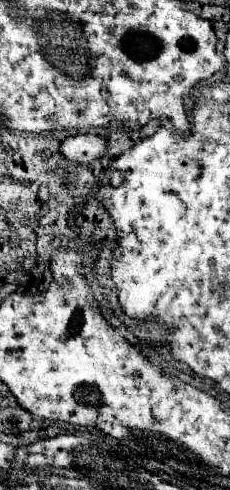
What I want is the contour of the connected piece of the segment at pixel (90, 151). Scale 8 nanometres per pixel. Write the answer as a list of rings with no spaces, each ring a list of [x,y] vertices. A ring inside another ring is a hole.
[[[76,134],[76,136],[66,138],[62,142],[60,150],[72,162],[90,164],[90,162],[96,162],[106,156],[108,140],[98,134]]]

